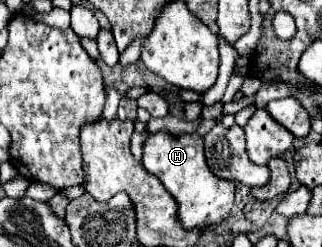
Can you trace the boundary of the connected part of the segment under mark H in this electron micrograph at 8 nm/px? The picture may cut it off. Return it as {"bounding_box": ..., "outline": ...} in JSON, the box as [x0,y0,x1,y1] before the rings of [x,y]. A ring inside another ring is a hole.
{"bounding_box":[142,133,234,229],"outline":[[[154,133],[144,143],[144,159],[142,165],[148,173],[156,175],[168,193],[178,203],[178,219],[186,229],[206,229],[208,225],[220,223],[220,219],[228,217],[230,207],[234,203],[234,181],[216,177],[204,157],[204,143],[198,133],[170,135],[170,133]]]}

